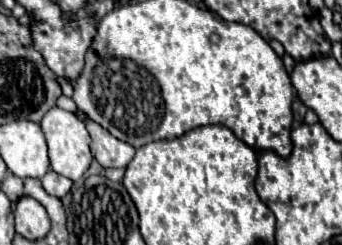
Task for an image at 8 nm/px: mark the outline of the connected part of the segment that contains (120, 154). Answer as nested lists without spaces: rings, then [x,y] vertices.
[[[83,118],[83,122],[85,122],[87,132],[93,140],[91,142],[91,152],[103,168],[125,168],[131,162],[131,158],[135,156],[133,146],[117,140],[105,128],[101,128],[99,124],[95,124],[89,118]]]

